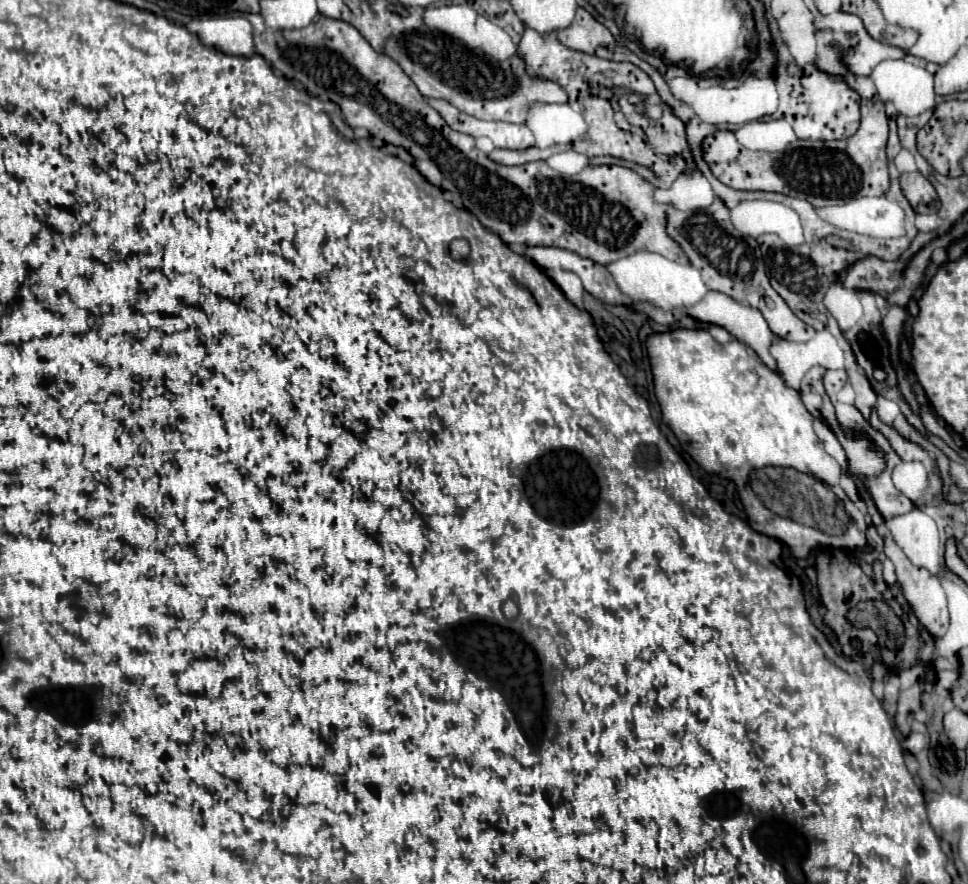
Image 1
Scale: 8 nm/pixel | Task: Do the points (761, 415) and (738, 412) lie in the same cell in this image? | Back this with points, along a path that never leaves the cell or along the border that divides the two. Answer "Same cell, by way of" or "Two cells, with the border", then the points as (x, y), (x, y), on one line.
Same cell, by way of (746, 423)

